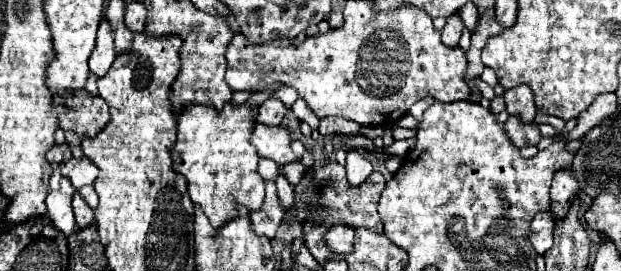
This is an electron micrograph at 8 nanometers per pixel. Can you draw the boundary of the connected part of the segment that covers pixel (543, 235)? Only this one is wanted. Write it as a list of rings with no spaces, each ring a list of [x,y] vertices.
[[[541,212],[533,218],[529,228],[529,240],[537,250],[537,254],[545,254],[549,246],[553,246],[553,226],[555,222],[551,220],[549,212]]]

